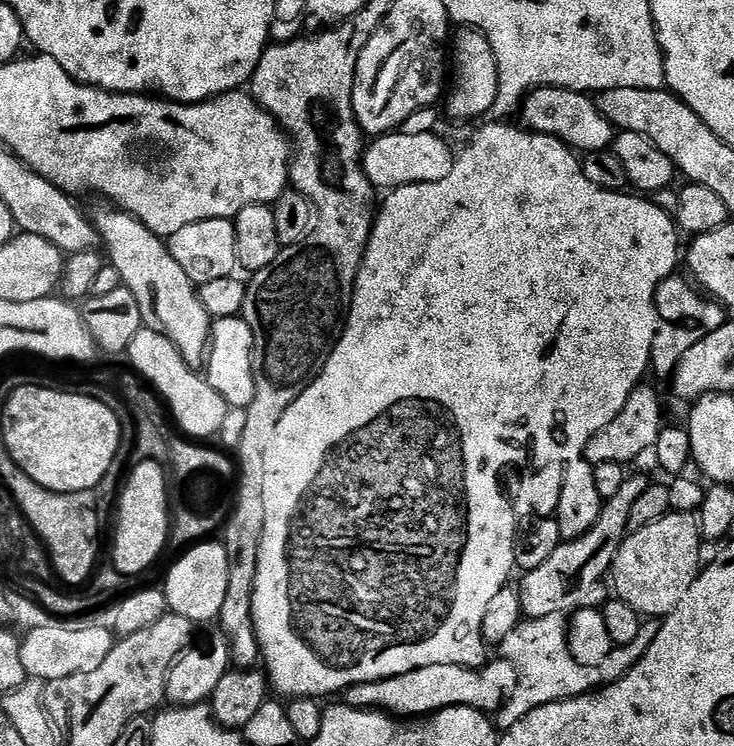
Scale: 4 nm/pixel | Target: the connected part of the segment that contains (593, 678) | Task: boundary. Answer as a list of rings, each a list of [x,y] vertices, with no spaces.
[[[565,613],[546,614],[546,618],[521,619],[519,624],[502,638],[498,652],[505,660],[509,660],[516,671],[516,689],[505,702],[504,707],[495,713],[494,723],[497,729],[503,730],[514,726],[530,710],[538,710],[538,706],[553,704],[559,700],[569,700],[595,692],[609,684],[622,679],[635,664],[650,650],[650,642],[658,638],[661,621],[648,618],[641,623],[638,638],[629,644],[613,647],[611,654],[598,666],[582,666],[570,654],[568,649],[568,620]]]

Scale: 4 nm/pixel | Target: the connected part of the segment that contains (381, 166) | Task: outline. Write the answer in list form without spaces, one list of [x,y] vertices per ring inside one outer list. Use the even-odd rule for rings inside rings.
[[[403,130],[377,136],[365,147],[364,173],[377,190],[395,190],[407,184],[438,182],[450,174],[454,152],[448,149],[446,141],[436,132],[406,134]]]

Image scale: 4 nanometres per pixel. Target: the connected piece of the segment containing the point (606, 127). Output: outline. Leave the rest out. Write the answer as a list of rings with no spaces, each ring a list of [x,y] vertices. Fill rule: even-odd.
[[[534,88],[522,101],[522,113],[524,112],[523,123],[533,132],[541,132],[547,136],[558,138],[569,148],[577,153],[600,152],[603,148],[611,149],[614,144],[614,129],[612,123],[600,113],[600,108],[595,99],[586,99],[583,92],[572,92],[569,88]]]

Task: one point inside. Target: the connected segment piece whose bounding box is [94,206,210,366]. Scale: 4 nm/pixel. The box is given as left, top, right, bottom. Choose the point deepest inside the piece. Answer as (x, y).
(167, 298)

